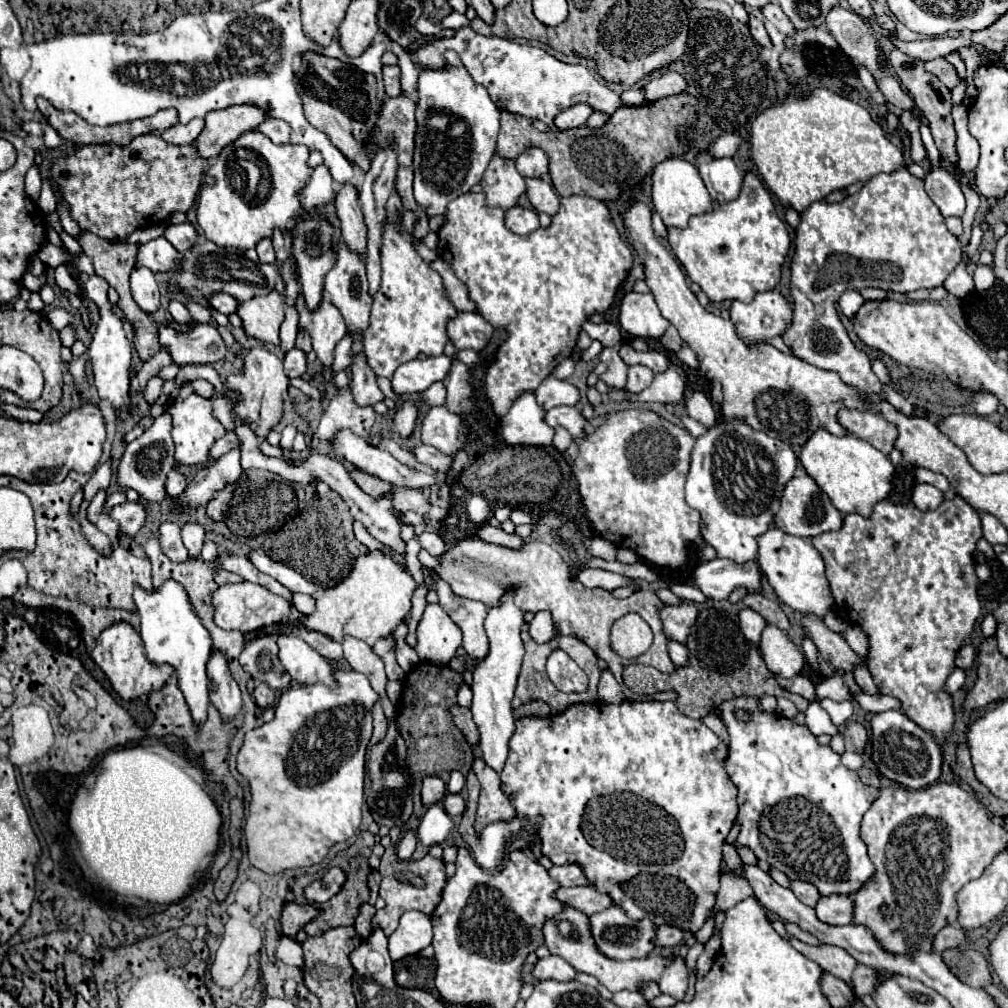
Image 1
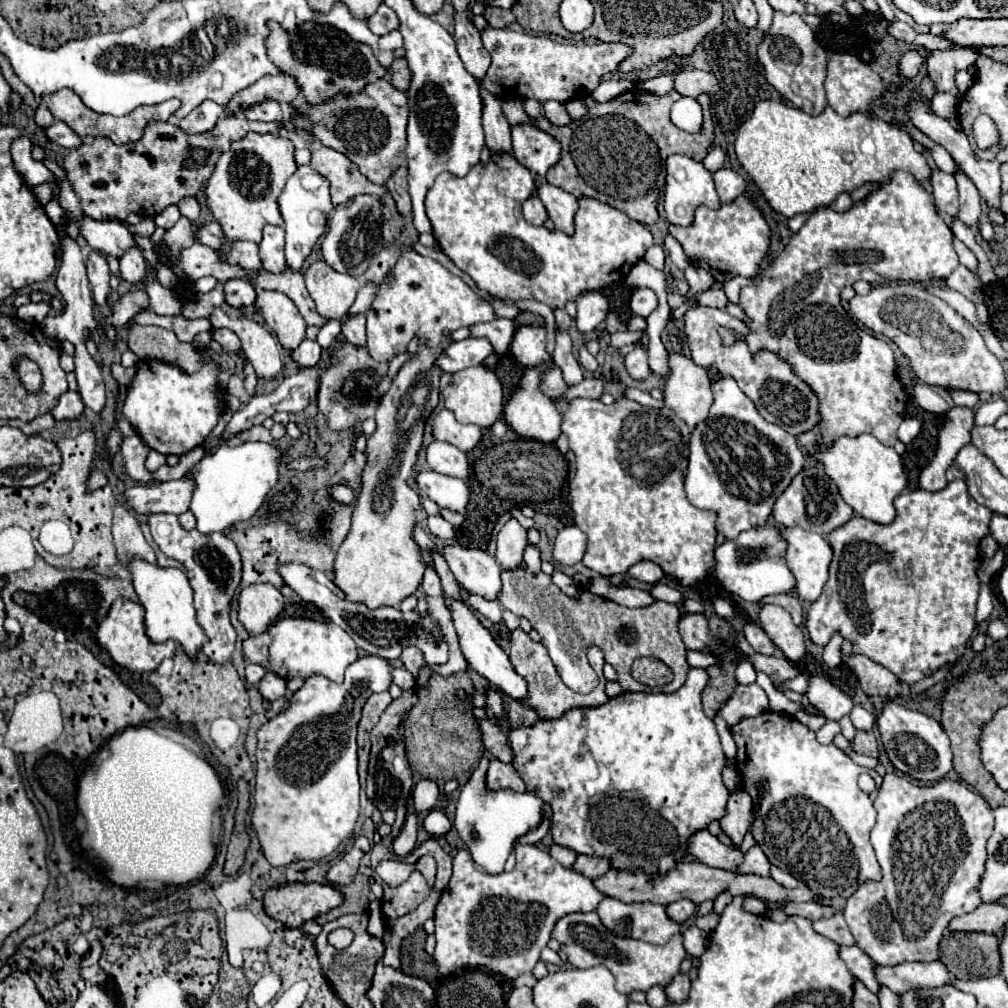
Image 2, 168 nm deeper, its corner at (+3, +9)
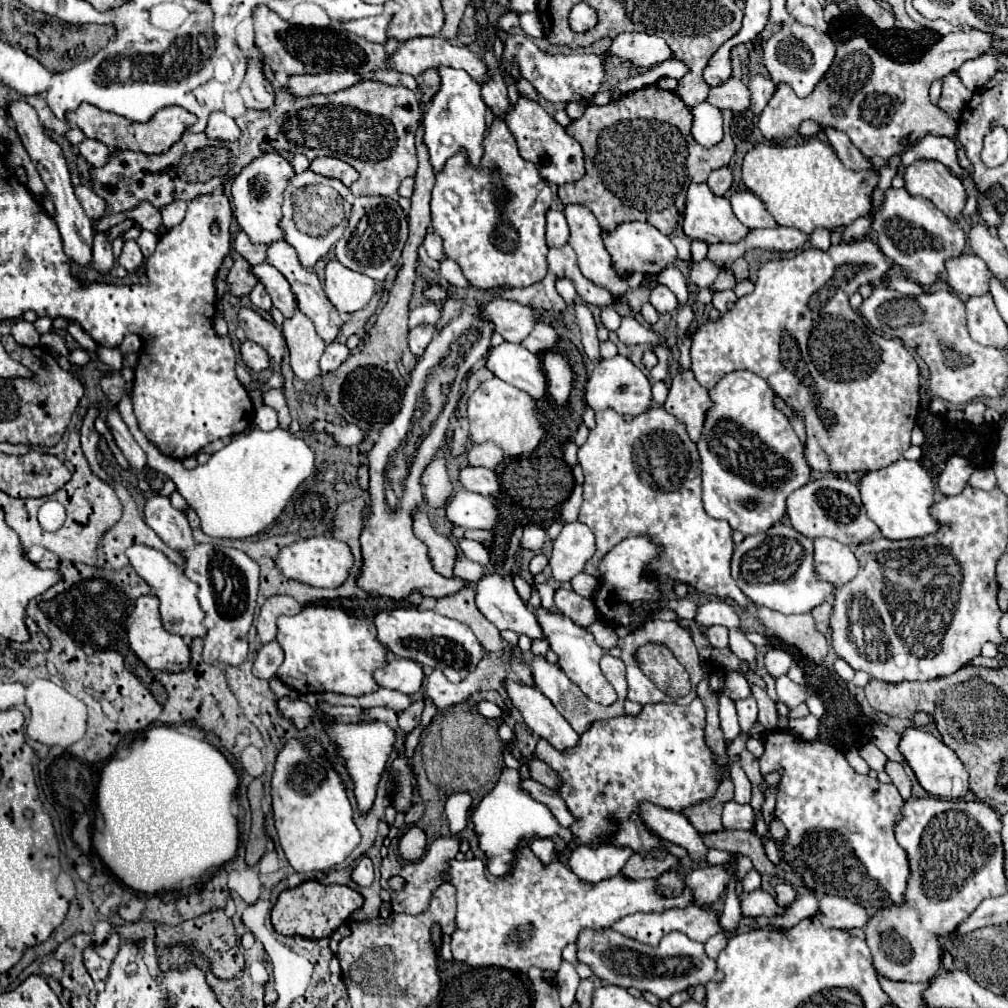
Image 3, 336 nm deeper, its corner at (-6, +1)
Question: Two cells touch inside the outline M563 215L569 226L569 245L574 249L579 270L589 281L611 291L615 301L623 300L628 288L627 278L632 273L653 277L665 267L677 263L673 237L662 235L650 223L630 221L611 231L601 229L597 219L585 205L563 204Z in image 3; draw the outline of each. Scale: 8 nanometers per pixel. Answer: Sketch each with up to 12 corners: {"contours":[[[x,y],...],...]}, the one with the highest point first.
{"contours":[[[563,204],[569,245],[589,281],[623,300],[602,229],[585,205]],[[630,221],[602,241],[613,270],[653,277],[677,263],[673,237]]]}

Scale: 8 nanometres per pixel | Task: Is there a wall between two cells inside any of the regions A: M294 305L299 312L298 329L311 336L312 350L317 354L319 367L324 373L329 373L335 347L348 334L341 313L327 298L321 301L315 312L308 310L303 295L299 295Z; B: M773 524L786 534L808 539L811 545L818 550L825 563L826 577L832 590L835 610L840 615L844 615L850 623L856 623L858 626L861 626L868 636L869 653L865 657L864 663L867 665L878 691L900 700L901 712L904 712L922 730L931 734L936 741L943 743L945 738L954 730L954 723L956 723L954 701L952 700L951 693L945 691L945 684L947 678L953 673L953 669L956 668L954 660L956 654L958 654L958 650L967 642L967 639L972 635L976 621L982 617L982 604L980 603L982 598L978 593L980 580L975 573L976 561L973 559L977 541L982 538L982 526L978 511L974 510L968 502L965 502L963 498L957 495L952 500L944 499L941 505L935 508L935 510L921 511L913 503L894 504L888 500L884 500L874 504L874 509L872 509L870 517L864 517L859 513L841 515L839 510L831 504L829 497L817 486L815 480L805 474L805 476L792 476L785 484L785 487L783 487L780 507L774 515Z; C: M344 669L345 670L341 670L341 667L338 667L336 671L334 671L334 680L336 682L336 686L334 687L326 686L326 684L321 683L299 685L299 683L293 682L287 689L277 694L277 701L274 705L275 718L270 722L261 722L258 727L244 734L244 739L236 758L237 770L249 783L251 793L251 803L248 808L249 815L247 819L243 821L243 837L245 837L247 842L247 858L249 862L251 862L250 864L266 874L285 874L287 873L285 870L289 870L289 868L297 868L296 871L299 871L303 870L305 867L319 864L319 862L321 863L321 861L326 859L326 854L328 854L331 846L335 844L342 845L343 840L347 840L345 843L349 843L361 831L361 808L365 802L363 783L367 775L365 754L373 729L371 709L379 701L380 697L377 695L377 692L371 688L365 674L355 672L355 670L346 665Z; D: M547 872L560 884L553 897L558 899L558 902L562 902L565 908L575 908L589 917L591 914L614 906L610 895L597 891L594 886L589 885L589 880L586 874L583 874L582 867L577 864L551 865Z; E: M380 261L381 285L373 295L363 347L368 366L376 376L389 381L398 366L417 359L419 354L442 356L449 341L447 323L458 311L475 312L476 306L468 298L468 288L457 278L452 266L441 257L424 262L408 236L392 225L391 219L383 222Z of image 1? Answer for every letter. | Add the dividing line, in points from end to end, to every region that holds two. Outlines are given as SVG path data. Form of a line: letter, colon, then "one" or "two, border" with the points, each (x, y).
A: one
B: two, border (843, 515), (839, 527), (823, 531), (808, 539)
C: one
D: two, border (588, 884), (574, 885), (560, 887)
E: two, border (429, 263), (428, 265), (441, 279), (445, 296), (457, 311)

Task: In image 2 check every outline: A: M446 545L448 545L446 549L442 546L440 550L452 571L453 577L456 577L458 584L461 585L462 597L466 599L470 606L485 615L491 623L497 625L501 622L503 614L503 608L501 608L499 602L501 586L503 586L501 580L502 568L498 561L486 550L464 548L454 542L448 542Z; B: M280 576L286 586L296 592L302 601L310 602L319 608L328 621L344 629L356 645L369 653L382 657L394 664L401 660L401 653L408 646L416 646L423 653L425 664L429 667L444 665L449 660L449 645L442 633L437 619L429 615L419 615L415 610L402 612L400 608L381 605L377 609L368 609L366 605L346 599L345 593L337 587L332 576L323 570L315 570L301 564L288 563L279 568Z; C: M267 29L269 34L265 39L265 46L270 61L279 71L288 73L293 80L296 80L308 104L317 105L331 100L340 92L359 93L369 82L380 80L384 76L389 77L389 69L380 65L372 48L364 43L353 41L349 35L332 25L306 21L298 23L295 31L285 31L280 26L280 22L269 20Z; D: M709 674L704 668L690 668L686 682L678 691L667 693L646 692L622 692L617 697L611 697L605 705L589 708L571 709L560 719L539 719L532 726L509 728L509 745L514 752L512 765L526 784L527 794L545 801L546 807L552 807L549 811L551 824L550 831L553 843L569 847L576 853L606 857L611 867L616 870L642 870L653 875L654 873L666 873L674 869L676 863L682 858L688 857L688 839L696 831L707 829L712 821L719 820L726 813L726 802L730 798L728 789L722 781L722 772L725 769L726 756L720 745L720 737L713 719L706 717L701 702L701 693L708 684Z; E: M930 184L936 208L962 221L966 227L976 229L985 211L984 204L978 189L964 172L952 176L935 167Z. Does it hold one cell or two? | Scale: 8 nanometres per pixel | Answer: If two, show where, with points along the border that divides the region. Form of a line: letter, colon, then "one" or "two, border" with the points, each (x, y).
A: two, border (461, 587), (463, 586), (471, 594), (478, 594), (487, 600), (498, 600)
B: one
C: one
D: one
E: two, border (955, 176), (954, 180), (958, 191), (958, 207), (955, 216)

